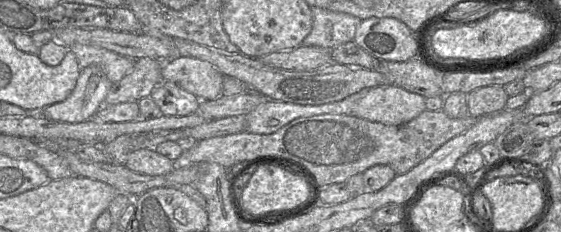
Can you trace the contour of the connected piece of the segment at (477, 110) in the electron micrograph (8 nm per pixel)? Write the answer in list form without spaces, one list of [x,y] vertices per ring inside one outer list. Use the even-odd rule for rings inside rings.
[[[486,86],[467,94],[468,114],[474,118],[500,112],[506,108],[509,96],[504,86]]]

